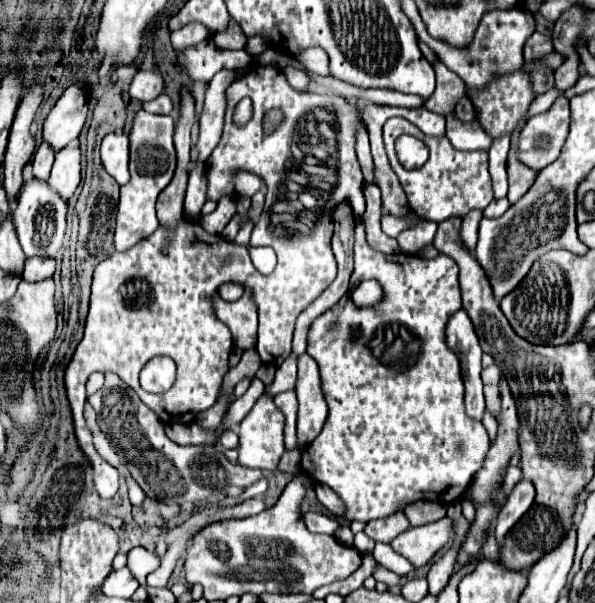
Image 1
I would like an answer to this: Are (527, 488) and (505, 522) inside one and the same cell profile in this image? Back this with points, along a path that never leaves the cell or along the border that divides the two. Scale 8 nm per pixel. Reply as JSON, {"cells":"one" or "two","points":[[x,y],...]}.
{"cells":"one","points":[[522,506]]}

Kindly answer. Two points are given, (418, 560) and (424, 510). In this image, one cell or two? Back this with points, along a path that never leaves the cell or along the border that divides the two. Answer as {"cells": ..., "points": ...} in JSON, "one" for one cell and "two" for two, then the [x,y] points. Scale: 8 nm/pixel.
{"cells":"two","points":[[410,527],[419,527],[426,525],[427,523],[434,523],[435,521],[440,521],[441,519],[443,519],[443,517],[447,516]]}

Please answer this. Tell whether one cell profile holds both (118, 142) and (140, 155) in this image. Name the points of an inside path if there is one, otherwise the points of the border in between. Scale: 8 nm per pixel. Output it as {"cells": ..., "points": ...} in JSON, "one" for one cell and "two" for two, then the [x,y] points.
{"cells":"two","points":[[120,186],[127,185],[127,183],[129,183],[130,181],[130,139],[128,135]]}

